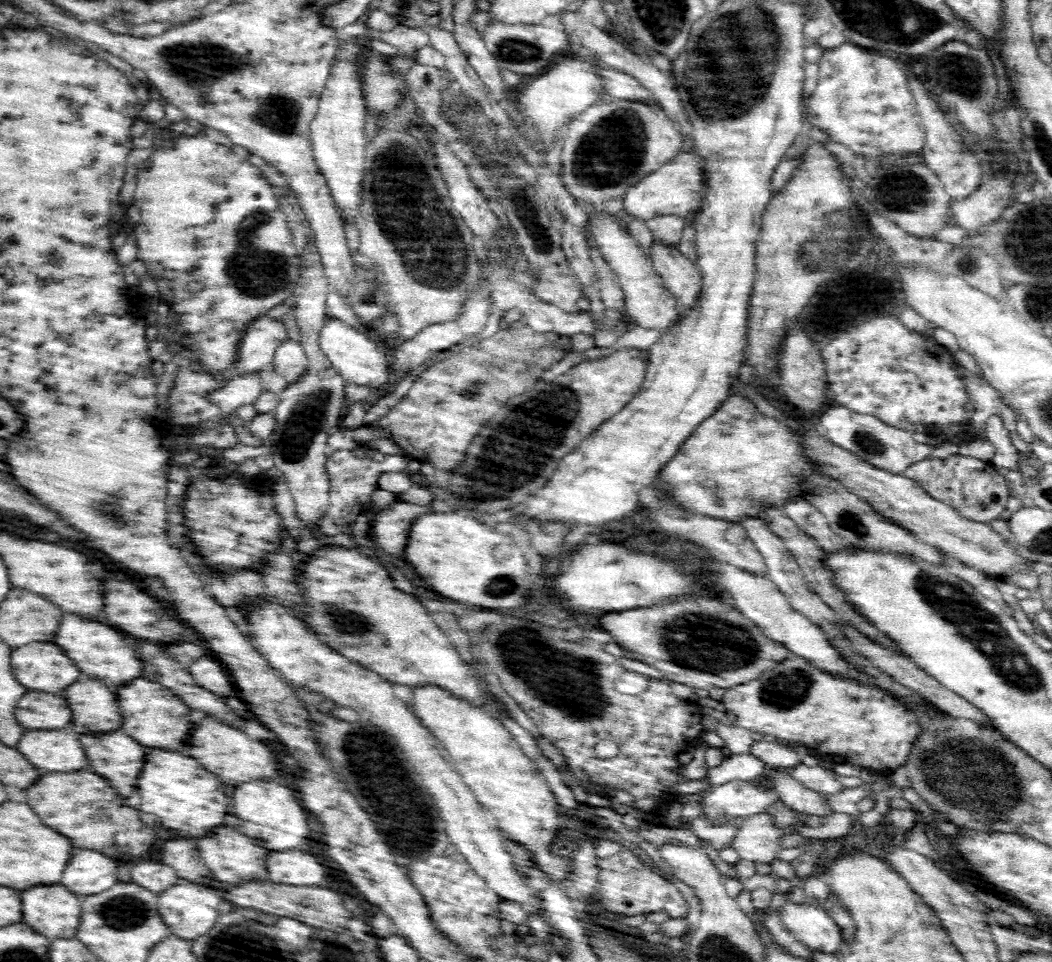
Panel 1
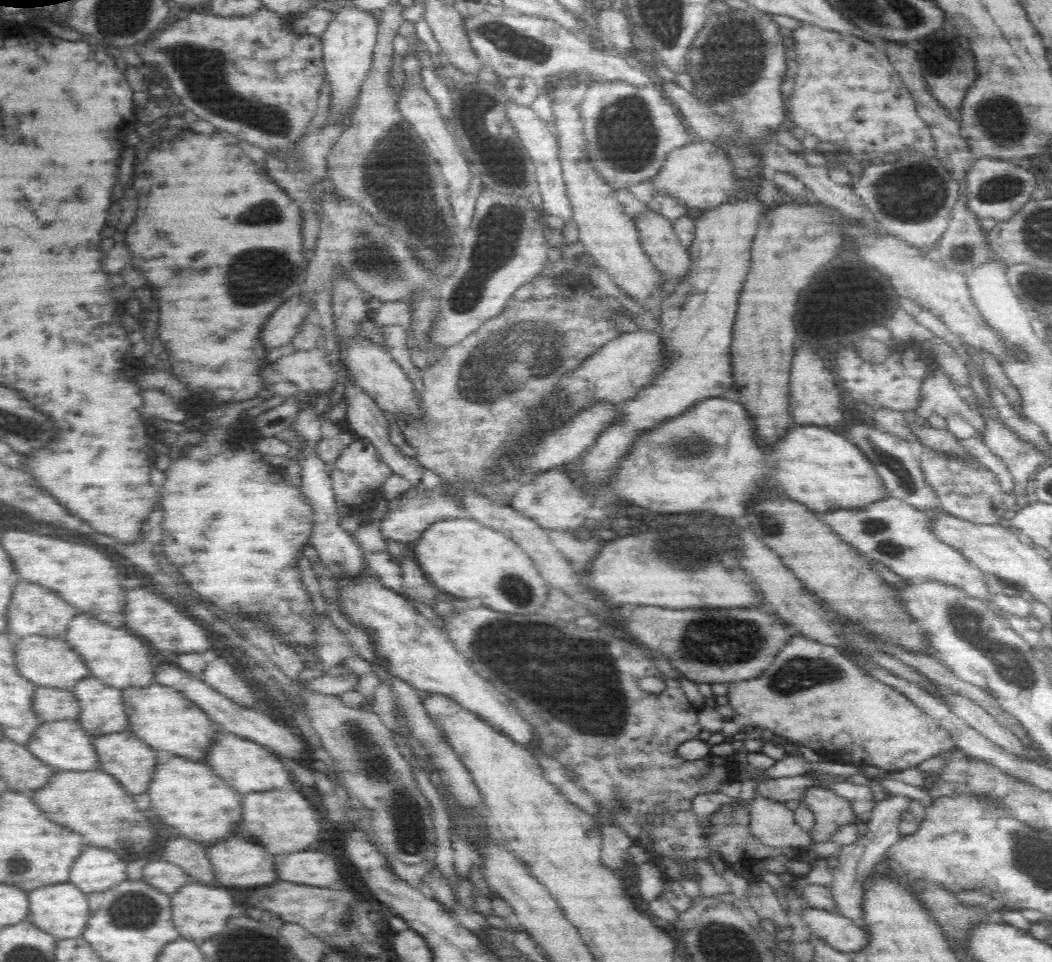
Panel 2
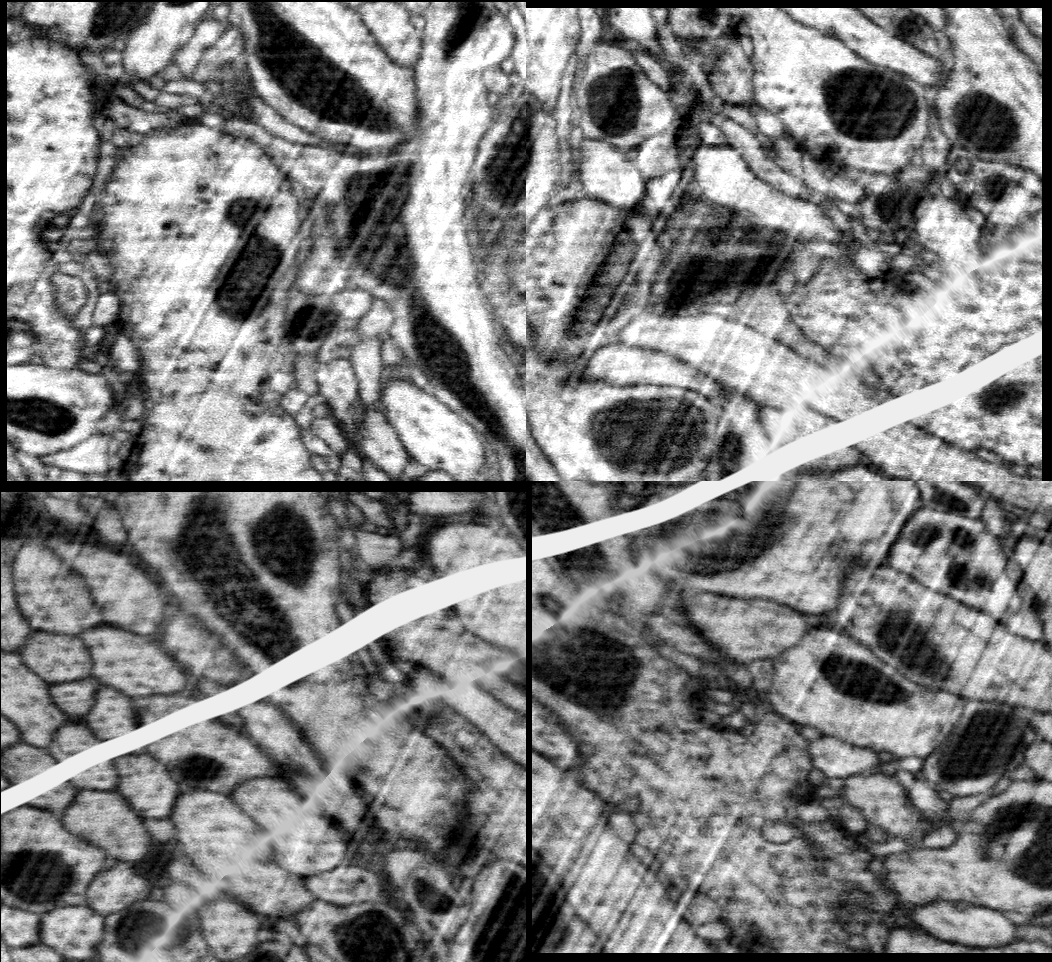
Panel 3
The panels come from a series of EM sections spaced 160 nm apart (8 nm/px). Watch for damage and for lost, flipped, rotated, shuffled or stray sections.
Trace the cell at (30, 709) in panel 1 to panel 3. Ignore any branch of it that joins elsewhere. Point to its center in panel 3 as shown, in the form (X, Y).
(75, 698)

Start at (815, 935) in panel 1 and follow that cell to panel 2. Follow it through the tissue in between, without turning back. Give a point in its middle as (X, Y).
(846, 936)

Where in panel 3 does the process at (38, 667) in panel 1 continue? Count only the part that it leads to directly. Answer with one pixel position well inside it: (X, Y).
(60, 658)

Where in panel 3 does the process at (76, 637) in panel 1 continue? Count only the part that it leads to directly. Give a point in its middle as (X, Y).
(124, 662)

